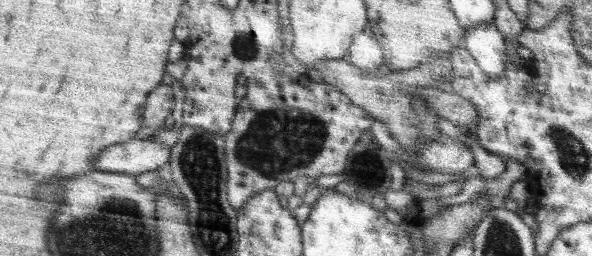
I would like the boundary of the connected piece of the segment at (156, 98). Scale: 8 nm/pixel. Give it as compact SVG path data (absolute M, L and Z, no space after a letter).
M159 85L155 91L149 93L147 105L141 118L143 129L158 129L164 125L167 117L171 116L174 108L174 97L171 87Z

